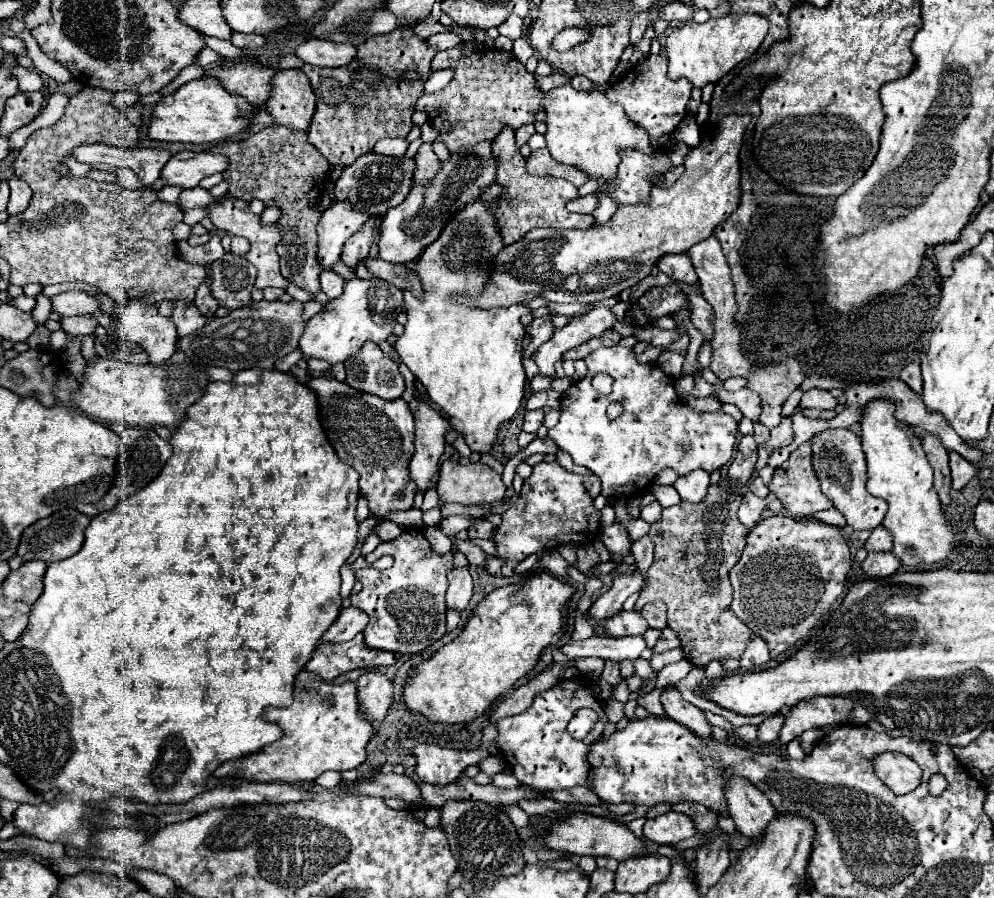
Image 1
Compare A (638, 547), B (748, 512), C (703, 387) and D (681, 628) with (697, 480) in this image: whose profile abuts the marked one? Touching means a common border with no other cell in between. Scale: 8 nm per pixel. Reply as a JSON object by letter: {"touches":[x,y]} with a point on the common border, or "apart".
{"A":"apart","B":"apart","C":"apart","D":{"touches":[700,501]}}

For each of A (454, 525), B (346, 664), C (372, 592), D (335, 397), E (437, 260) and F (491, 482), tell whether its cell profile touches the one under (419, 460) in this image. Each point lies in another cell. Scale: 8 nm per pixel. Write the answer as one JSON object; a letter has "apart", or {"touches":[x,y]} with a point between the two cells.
{"A":"apart","B":"apart","C":"apart","D":{"touches":[413,453]},"E":{"touches":[446,420]},"F":{"touches":[437,477]}}

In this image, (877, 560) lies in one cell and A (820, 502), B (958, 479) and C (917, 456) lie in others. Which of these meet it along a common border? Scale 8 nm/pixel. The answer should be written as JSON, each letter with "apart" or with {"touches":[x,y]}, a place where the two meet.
{"A":"apart","B":"apart","C":{"touches":[898,558]}}

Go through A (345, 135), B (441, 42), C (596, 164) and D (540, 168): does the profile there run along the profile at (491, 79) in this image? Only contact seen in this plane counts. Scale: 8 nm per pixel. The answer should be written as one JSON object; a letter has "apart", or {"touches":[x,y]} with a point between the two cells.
{"A":{"touches":[431,61]},"B":{"touches":[449,48]},"C":{"touches":[543,102]},"D":"apart"}

